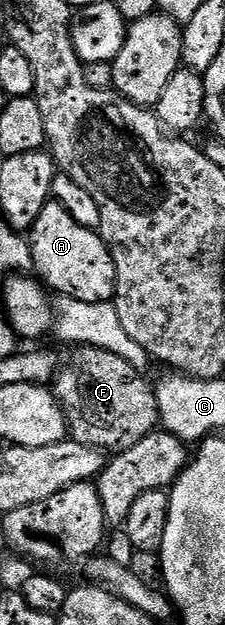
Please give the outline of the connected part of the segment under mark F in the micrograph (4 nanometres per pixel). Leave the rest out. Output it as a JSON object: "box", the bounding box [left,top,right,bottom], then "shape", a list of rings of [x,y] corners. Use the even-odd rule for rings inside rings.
{"box":[55,346,159,453],"shape":[[[78,346],[69,359],[69,364],[58,370],[55,380],[55,394],[65,413],[68,430],[74,440],[95,447],[102,453],[116,453],[131,449],[143,437],[147,437],[159,427],[157,392],[152,382],[145,380],[142,372],[136,371],[123,357],[98,347]]]}

